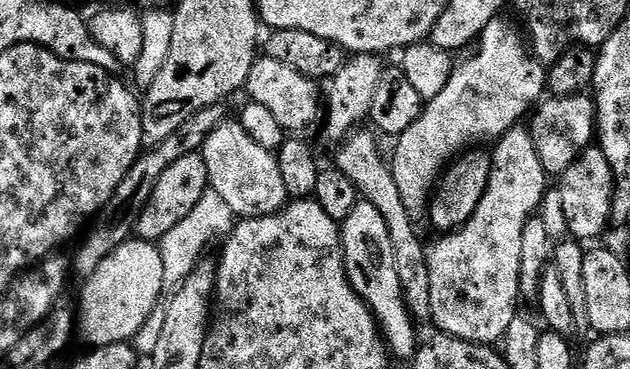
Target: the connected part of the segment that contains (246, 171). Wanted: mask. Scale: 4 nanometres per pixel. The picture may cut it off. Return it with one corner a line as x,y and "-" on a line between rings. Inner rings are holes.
225,119
206,139
202,156
208,172
210,188
218,191
230,207
233,218
269,217
279,213
290,201
290,190
280,170
276,153
258,147
240,126
239,120

